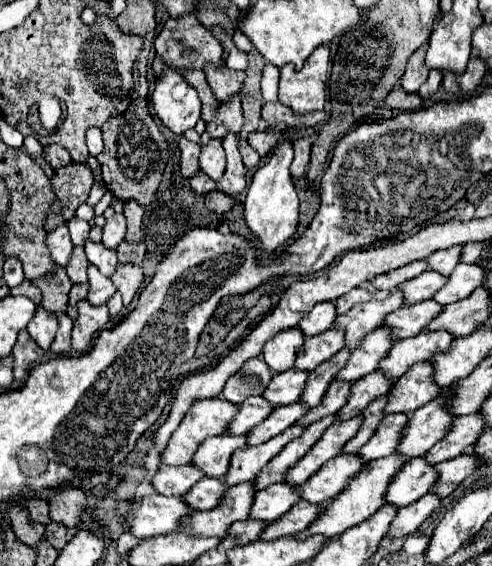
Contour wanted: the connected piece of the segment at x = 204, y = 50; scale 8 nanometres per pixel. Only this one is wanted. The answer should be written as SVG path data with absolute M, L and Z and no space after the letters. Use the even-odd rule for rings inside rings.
M182 16L182 18L170 18L162 32L154 40L154 50L156 54L174 70L202 70L204 64L214 64L222 66L222 54L224 48L222 44L212 36L208 28L204 28L196 16Z

